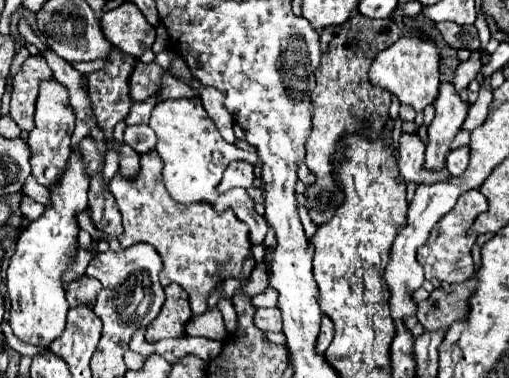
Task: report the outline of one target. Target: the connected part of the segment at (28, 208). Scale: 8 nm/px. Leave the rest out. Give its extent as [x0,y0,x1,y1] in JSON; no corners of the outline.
[21,196,43,220]

